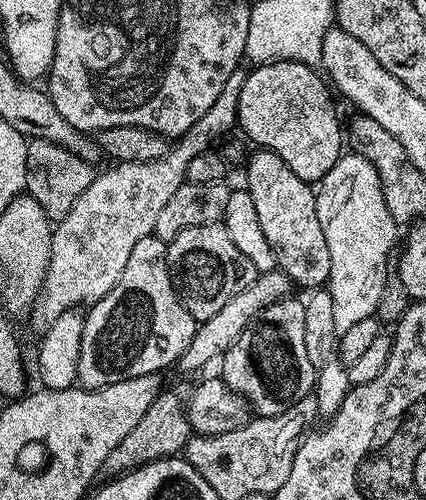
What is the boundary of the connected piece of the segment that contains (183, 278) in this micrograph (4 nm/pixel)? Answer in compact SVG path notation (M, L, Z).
M204 224L200 228L184 228L180 236L176 236L166 247L166 259L170 269L170 279L178 298L184 308L198 322L208 320L208 316L216 316L232 296L244 292L257 280L259 271L232 244L232 236L228 236L225 226L221 224Z

